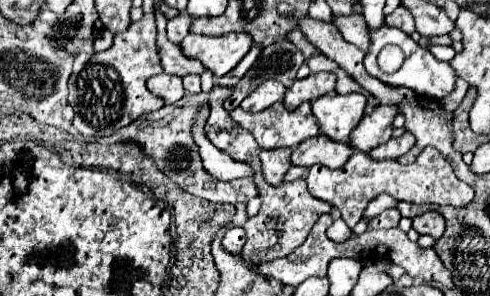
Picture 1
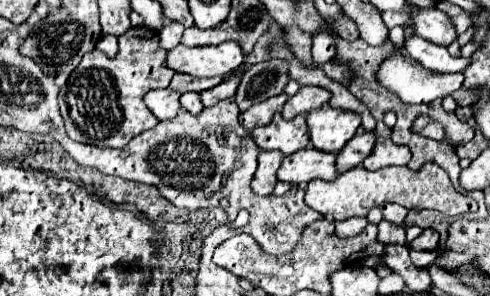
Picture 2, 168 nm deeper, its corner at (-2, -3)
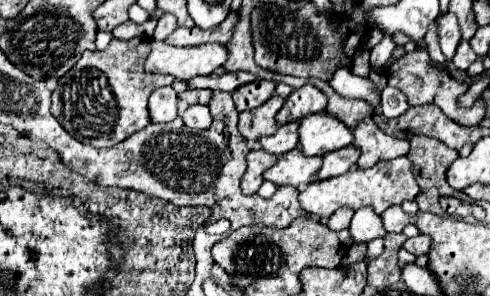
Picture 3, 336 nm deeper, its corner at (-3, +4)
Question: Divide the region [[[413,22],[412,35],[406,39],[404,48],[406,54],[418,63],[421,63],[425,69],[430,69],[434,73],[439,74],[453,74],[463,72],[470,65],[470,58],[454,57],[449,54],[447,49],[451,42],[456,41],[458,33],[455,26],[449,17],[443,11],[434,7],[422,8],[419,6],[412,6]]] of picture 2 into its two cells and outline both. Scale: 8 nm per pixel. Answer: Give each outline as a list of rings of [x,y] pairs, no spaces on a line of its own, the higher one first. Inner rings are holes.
[[[436,6],[411,8],[413,12],[411,28],[418,37],[442,47],[448,47],[451,42],[456,41],[458,33],[449,15],[444,14]]]
[[[414,31],[409,39],[404,43],[406,54],[425,69],[430,69],[434,73],[453,74],[463,72],[470,65],[470,58],[454,57],[449,54],[447,47],[435,45],[421,37]]]

